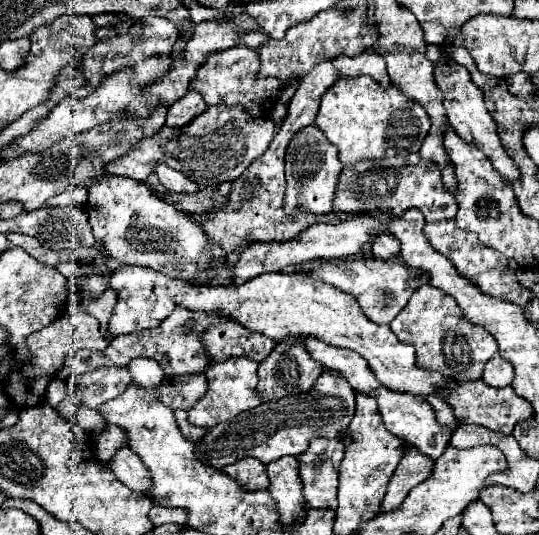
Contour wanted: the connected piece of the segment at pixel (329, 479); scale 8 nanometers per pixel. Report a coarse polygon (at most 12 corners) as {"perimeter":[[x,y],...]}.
{"perimeter":[[315,438],[297,458],[309,508],[337,508],[345,446]]}

